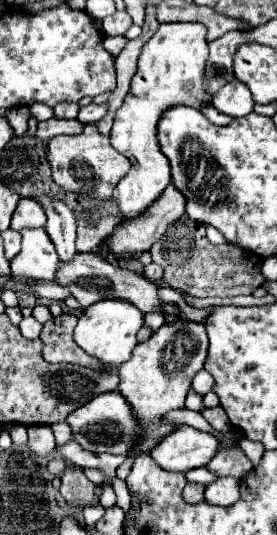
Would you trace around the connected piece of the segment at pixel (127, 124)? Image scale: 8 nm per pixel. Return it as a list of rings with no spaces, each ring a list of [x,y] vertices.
[[[160,24],[156,34],[144,44],[138,58],[138,72],[132,78],[124,104],[116,110],[110,142],[130,160],[130,172],[116,186],[116,202],[126,220],[144,212],[170,184],[170,162],[158,144],[158,122],[164,110],[184,104],[200,108],[208,104],[212,94],[204,80],[208,60],[206,26],[202,24]]]

